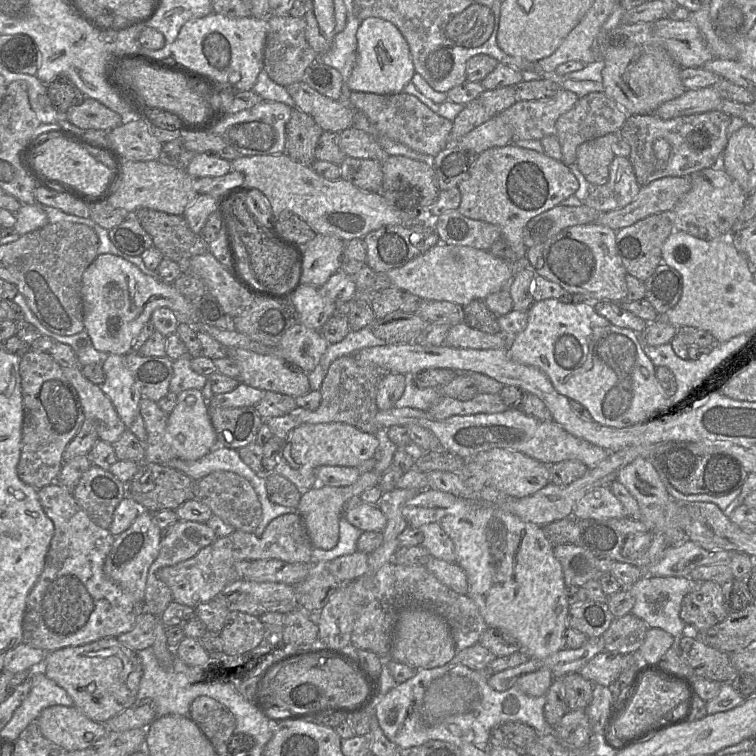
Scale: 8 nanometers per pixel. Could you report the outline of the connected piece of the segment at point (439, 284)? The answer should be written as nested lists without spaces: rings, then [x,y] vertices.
[[[439,242],[435,246],[410,260],[405,265],[390,269],[386,272],[392,286],[419,296],[422,300],[449,301],[462,307],[471,301],[484,300],[489,294],[507,288],[513,273],[508,262],[493,256],[488,250],[481,250],[470,246],[450,245]]]

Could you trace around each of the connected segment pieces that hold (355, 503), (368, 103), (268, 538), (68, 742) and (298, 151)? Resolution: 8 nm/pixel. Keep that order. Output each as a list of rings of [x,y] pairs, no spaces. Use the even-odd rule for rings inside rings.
[[[360,497],[351,498],[347,502],[343,516],[363,532],[383,532],[386,527],[386,517],[380,508],[375,504],[363,502]]]
[[[352,91],[350,103],[352,108],[361,111],[367,117],[379,133],[408,146],[420,154],[435,156],[449,144],[453,121],[436,114],[411,94],[405,92],[376,94]]]
[[[296,511],[274,518],[264,532],[257,536],[235,530],[228,536],[217,537],[191,559],[158,571],[158,578],[171,590],[173,601],[196,608],[216,599],[226,585],[236,580],[234,564],[242,560],[278,559],[288,563],[314,562],[312,544],[301,515]]]
[[[50,706],[39,714],[36,723],[57,751],[87,749],[108,732],[103,723],[91,720],[75,706]]]
[[[293,108],[285,126],[285,153],[292,160],[311,166],[316,160],[315,149],[322,133],[322,128],[310,115]]]

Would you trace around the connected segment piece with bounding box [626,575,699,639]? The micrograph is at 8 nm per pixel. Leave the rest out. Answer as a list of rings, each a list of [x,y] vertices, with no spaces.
[[[644,575],[629,589],[635,598],[635,604],[631,613],[647,623],[649,628],[662,629],[671,634],[675,639],[679,639],[684,634],[689,634],[689,629],[680,618],[681,603],[685,595],[699,587],[697,581],[689,577],[657,577]]]

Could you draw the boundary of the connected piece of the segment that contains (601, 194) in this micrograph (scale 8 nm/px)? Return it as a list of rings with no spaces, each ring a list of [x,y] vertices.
[[[615,156],[610,165],[608,182],[592,187],[583,203],[602,213],[621,209],[636,198],[640,187],[628,157]]]

